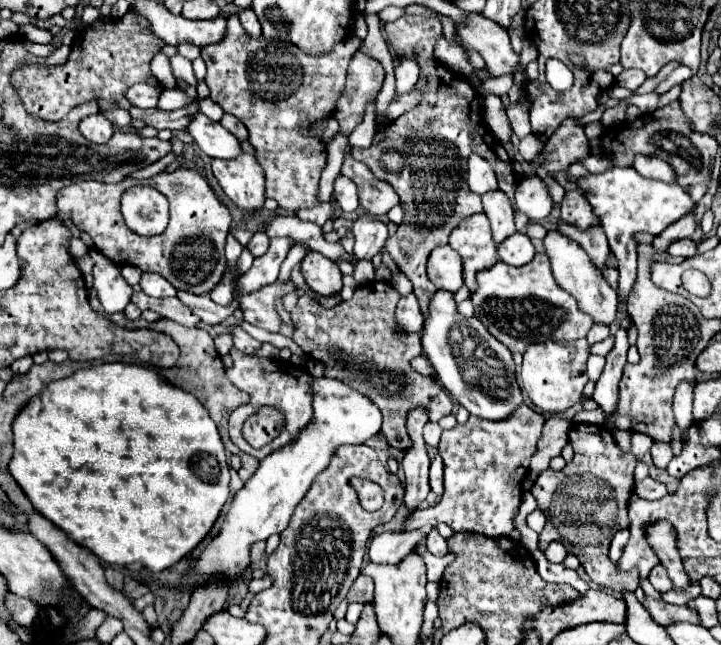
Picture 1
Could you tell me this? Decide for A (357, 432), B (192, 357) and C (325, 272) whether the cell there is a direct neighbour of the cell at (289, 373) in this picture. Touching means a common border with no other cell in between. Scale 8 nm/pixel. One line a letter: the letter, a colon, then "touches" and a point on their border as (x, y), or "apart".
A: touches (300, 428)
B: touches (240, 389)
C: apart

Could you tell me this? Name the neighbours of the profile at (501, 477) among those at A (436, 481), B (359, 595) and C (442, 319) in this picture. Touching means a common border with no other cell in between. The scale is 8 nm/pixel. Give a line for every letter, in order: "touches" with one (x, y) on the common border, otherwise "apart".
A: touches (443, 472)
B: apart
C: touches (496, 421)

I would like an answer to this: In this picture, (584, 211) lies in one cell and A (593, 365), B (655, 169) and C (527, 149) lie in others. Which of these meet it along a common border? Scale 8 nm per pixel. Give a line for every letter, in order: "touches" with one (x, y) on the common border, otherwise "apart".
A: apart
B: apart
C: apart

